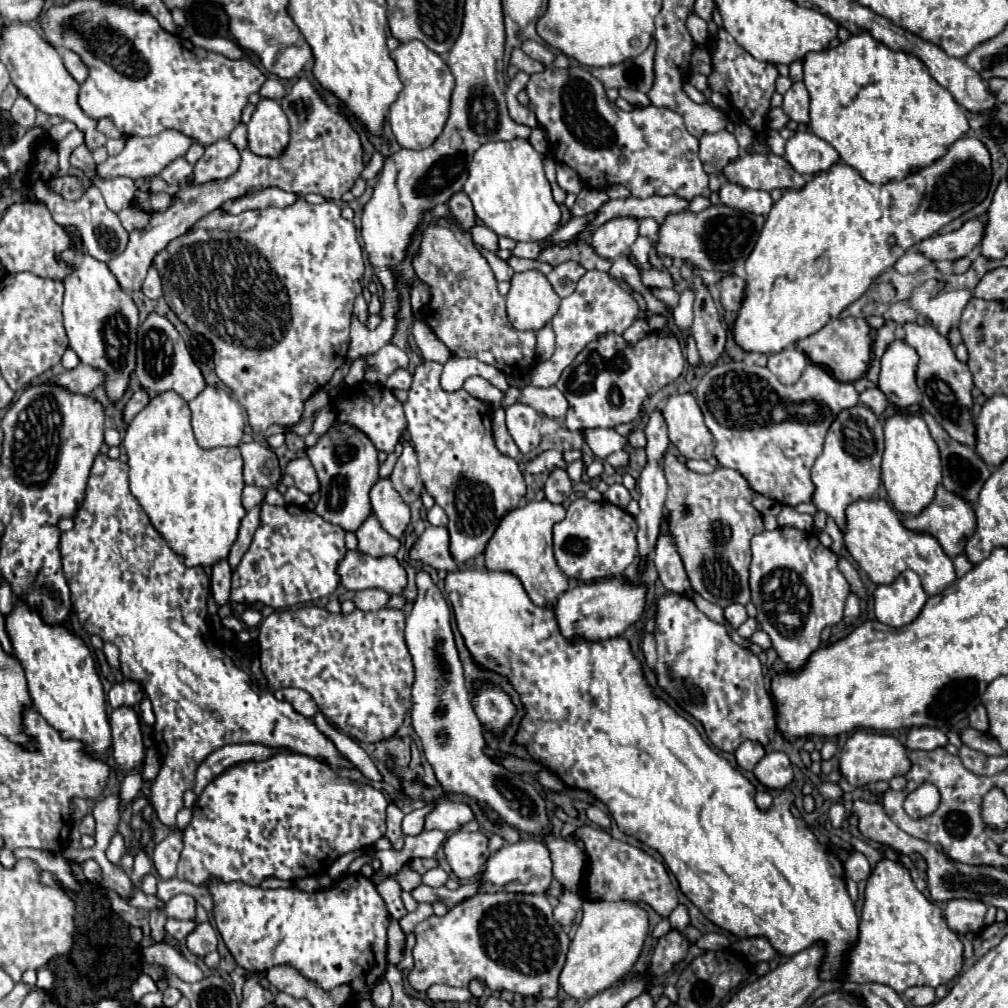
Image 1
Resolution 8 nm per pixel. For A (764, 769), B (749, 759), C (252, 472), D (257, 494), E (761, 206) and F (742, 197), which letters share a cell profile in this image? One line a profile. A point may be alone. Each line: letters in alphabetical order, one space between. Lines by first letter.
A
B
C
D
E F

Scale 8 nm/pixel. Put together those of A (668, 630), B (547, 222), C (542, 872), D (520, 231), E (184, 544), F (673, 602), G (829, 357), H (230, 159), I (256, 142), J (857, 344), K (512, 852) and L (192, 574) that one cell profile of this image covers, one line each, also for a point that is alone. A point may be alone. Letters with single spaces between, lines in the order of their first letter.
A F
B D
C K
E
G J
H
I
L

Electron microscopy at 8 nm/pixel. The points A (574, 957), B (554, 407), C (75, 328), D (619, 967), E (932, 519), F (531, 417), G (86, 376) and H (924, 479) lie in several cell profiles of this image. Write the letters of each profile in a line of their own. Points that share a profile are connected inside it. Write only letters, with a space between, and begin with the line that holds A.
A D
B
C
E
F
G
H

